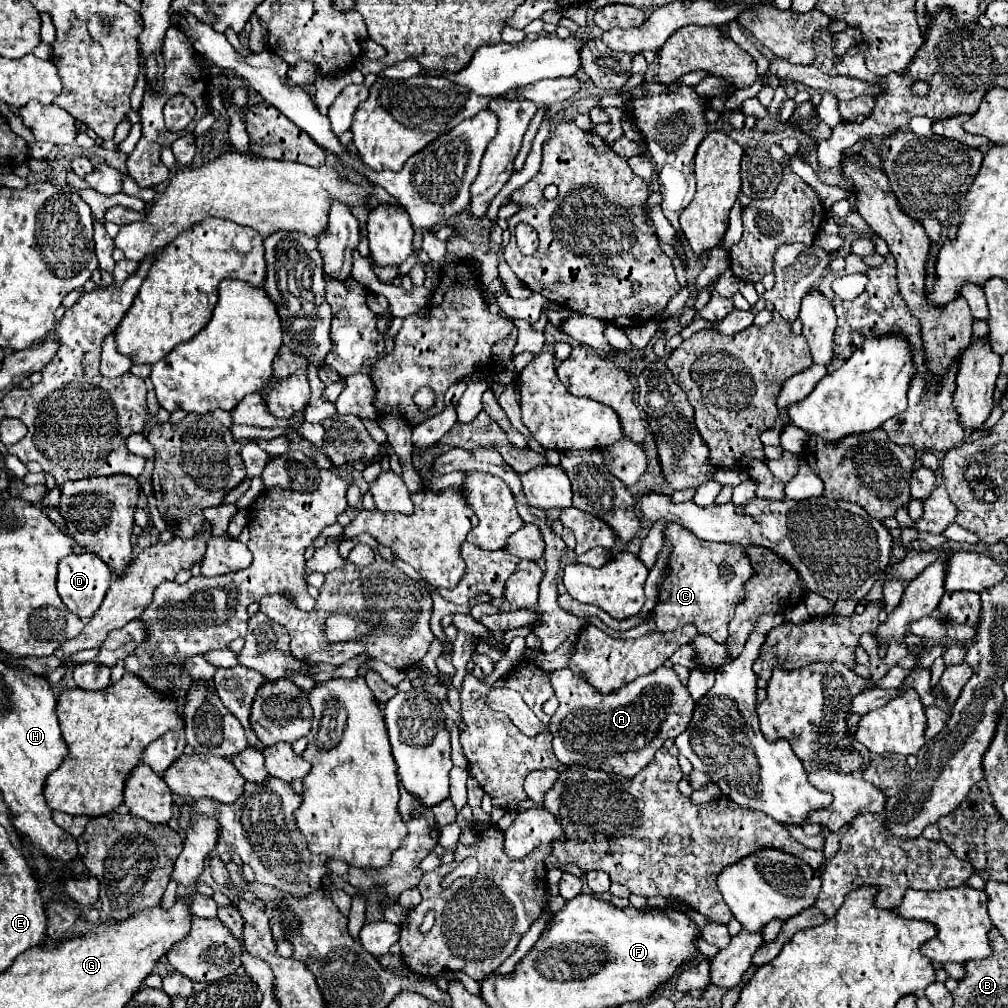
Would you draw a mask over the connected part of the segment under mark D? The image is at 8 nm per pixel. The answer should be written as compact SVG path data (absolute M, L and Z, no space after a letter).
M72 553L64 557L58 565L58 593L64 605L76 613L82 621L88 621L104 601L104 595L112 583L110 569L94 553Z

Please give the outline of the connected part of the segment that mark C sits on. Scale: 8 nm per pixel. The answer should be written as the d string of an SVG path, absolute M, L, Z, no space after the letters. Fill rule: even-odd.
M668 523L664 537L674 549L668 561L668 573L658 591L656 629L676 631L692 623L698 627L698 633L714 637L716 643L726 643L728 621L734 617L736 605L744 601L744 585L752 577L752 565L744 549L738 545L702 541L676 523Z

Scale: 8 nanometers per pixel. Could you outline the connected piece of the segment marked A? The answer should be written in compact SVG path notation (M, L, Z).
M568 667L550 673L550 683L560 701L558 711L550 719L552 747L558 761L566 767L584 765L606 773L616 773L632 779L640 773L664 745L666 739L676 739L692 719L694 701L688 689L680 683L674 669L660 667L636 681L624 685L616 693L602 695L592 685L574 677Z

